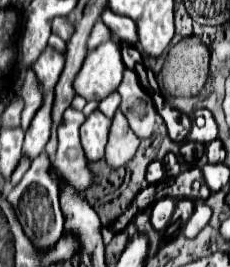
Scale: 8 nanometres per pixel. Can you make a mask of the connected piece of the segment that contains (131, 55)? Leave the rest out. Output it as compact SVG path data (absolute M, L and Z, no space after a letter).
M120 43L120 51L122 51L122 61L128 69L132 71L138 71L142 67L142 55L140 51L134 47L134 45L126 45L126 43Z

